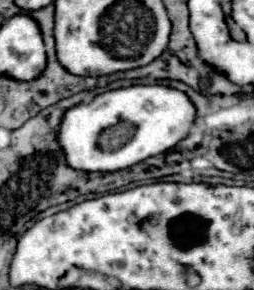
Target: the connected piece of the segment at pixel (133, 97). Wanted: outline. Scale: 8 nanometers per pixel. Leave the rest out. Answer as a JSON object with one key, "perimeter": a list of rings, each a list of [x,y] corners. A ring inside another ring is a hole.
{"perimeter":[[[137,84],[99,94],[91,104],[69,108],[57,130],[57,142],[65,152],[65,162],[73,170],[117,172],[171,150],[191,132],[193,120],[195,108],[181,90],[159,84]]]}

